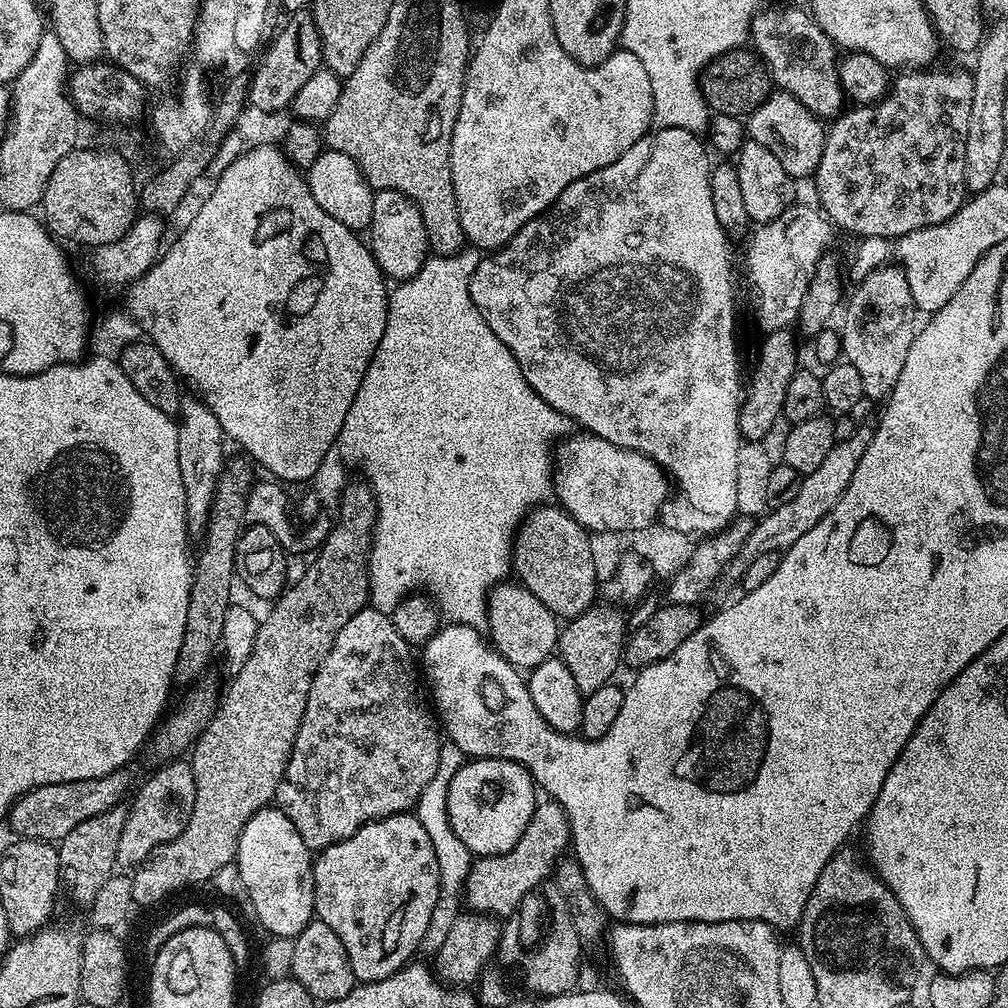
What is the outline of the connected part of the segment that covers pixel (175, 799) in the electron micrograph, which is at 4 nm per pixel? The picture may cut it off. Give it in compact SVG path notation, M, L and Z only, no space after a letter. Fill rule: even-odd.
M173 758L159 766L161 768L137 790L128 808L116 855L116 863L121 869L135 869L159 844L178 838L190 818L190 810L194 810L194 774L191 763L184 758Z

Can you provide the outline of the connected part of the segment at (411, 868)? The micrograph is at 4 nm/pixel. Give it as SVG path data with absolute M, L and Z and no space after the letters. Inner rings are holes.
M399 812L381 820L369 820L357 832L350 834L350 838L340 840L336 844L329 846L329 848L319 849L312 865L312 873L314 874L315 915L322 922L326 922L326 926L330 926L330 930L334 930L334 934L338 934L342 946L346 946L346 958L350 958L350 970L354 970L357 981L373 984L382 978L390 978L417 955L416 947L423 935L426 934L426 928L430 923L430 914L433 913L435 903L438 902L440 886L438 859L434 854L434 845L430 842L425 827L422 826L422 822L419 821L415 814L412 812Z

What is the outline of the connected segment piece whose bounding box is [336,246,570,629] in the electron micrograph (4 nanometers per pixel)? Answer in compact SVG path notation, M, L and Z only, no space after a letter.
M465 246L453 256L429 255L416 276L411 280L399 281L389 291L386 330L382 330L378 350L374 350L374 358L370 358L370 366L362 378L362 386L358 386L358 394L354 394L354 402L350 402L350 410L346 414L346 422L342 422L336 448L346 463L357 464L364 471L363 479L376 499L376 525L372 528L372 546L368 550L368 599L371 607L377 608L379 612L395 613L398 602L423 589L436 601L436 607L451 623L483 629L488 623L489 592L497 584L505 583L513 571L512 541L516 538L516 529L521 520L533 508L543 505L547 501L544 499L553 491L554 441L569 435L570 421L545 402L530 386L530 382L526 382L506 342L502 342L502 338L498 338L498 334L486 326L478 306L474 306L470 298L470 278L480 257L481 253L471 246Z

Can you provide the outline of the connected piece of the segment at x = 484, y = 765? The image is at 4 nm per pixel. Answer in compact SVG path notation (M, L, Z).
M479 757L467 761L449 784L447 810L454 833L473 855L500 856L522 838L538 803L536 783L516 760Z

